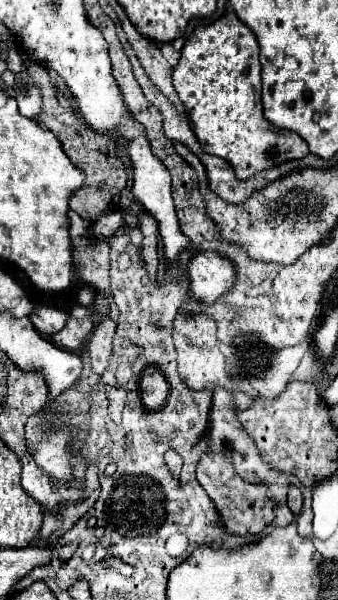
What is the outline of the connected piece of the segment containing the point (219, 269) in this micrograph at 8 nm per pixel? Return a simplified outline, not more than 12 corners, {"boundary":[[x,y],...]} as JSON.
{"boundary":[[196,254],[190,294],[206,304],[234,284],[234,266],[218,254]]}

